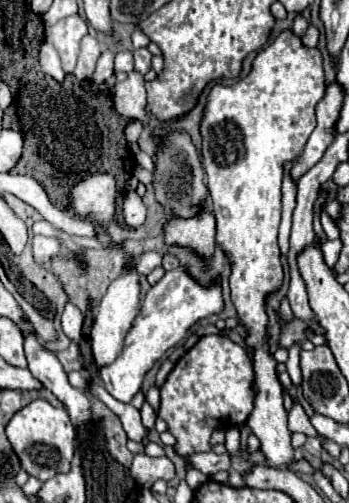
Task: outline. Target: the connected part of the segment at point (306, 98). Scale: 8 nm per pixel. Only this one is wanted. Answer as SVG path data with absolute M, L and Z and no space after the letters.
M284 31L272 45L258 51L252 61L252 71L240 79L238 83L224 85L216 83L208 97L206 107L200 123L202 135L202 163L206 169L210 199L212 199L212 213L216 217L216 241L224 247L224 251L232 259L232 275L230 275L230 289L232 301L236 305L240 323L250 331L246 343L254 347L254 387L256 387L256 403L254 411L248 417L250 431L260 439L260 451L266 457L266 465L286 469L288 463L294 461L294 449L290 445L290 431L288 431L288 413L282 405L282 385L276 373L276 361L268 351L266 345L266 311L264 311L264 297L282 285L282 263L280 263L280 249L278 249L278 225L280 225L280 211L282 211L282 179L284 179L284 165L292 163L308 135L316 127L314 107L324 97L324 69L322 69L322 55L318 49L308 49L302 41L292 35L292 31Z

